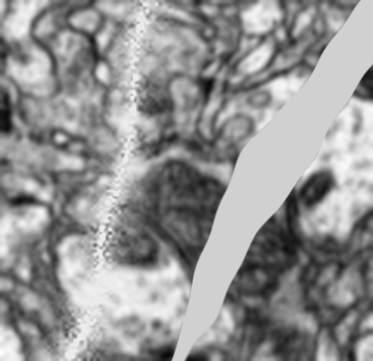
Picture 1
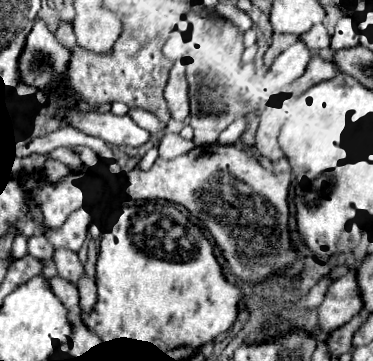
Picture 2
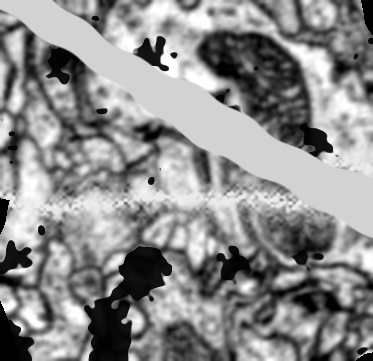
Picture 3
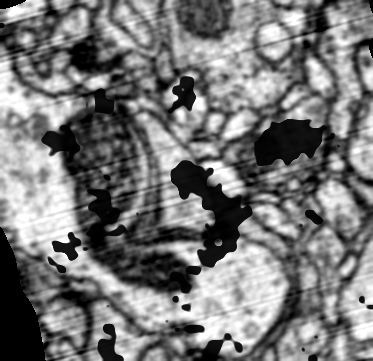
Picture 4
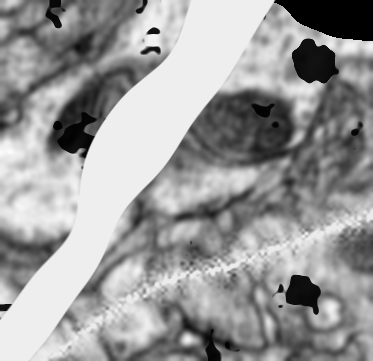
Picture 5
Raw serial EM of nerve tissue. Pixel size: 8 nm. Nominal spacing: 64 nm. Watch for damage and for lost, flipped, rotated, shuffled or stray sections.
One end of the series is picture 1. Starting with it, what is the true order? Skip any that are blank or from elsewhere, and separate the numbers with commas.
1, 2, 5, 4, 3

